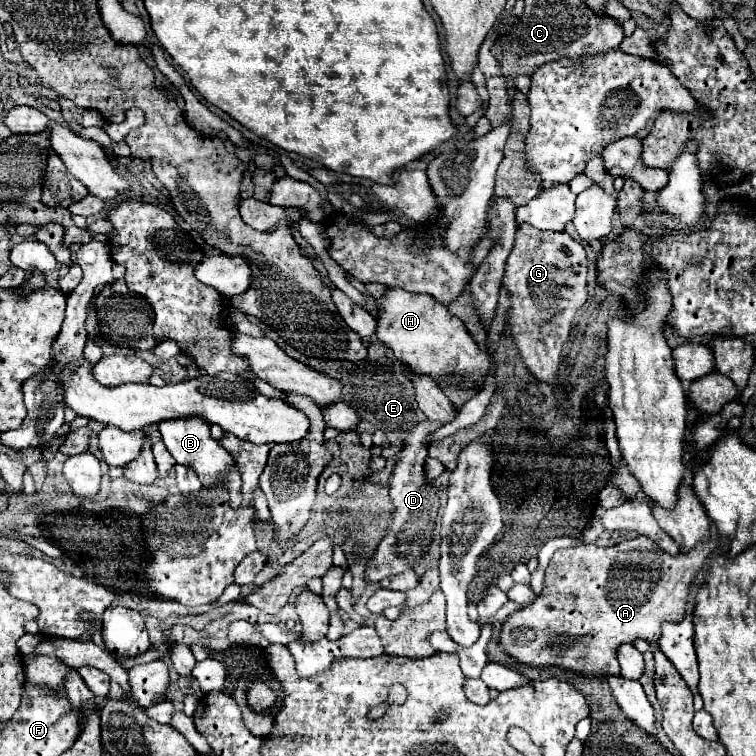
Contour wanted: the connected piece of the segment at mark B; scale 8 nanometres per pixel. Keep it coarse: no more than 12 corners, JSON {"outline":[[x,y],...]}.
{"outline":[[201,418],[159,424],[177,464],[203,486],[227,486],[239,508],[235,460]]}

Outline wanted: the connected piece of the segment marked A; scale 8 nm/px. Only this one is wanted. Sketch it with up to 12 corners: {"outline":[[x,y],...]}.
{"outline":[[717,542],[557,550],[499,646],[533,668],[621,676]]}

